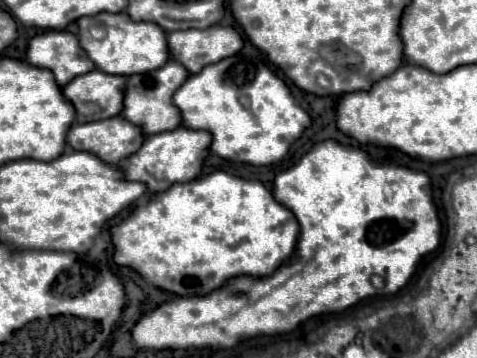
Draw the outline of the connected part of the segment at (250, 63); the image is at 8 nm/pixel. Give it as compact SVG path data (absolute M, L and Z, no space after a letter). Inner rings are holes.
M242 54L230 56L226 60L220 60L216 64L210 64L204 68L204 72L188 76L188 80L176 90L174 94L174 106L182 114L182 126L190 130L204 130L212 134L210 152L232 162L244 162L252 166L268 166L284 158L290 144L304 132L306 126L310 126L310 116L296 104L292 98L288 86L282 78L278 78L264 60L260 58L244 58ZM246 96L250 100L250 106L242 106L240 98Z

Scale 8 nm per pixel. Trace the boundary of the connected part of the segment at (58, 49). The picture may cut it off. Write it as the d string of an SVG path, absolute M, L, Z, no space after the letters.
M66 30L34 36L28 44L28 62L36 68L50 70L60 88L76 76L94 70L94 64L82 52L78 38Z

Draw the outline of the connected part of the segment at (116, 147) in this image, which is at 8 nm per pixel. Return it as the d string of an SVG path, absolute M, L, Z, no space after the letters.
M122 116L74 124L66 138L66 144L72 150L92 152L106 164L118 164L122 158L128 158L142 146L142 142L142 130Z

